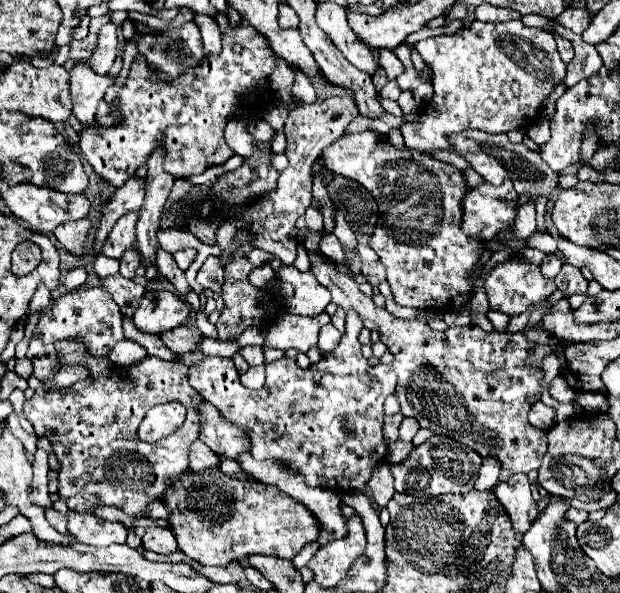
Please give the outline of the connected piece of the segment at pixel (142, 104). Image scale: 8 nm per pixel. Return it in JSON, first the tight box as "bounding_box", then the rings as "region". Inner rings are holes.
{"bounding_box":[80,18,276,188],"region":[[[240,18],[238,28],[226,28],[222,32],[222,52],[220,54],[206,54],[202,64],[198,68],[180,72],[180,76],[176,80],[160,80],[154,70],[148,66],[146,58],[142,54],[136,54],[134,64],[130,68],[130,76],[124,84],[124,88],[118,92],[118,98],[112,102],[112,106],[118,108],[120,112],[120,122],[104,128],[98,126],[98,132],[90,132],[90,128],[82,130],[80,134],[80,148],[84,158],[90,162],[90,166],[96,170],[96,174],[104,180],[108,180],[110,184],[114,184],[116,188],[124,184],[124,180],[132,178],[134,172],[140,166],[146,166],[152,150],[156,148],[156,144],[164,144],[166,148],[166,172],[172,174],[174,178],[182,178],[182,176],[190,176],[190,174],[202,174],[212,166],[222,166],[230,156],[230,150],[224,142],[224,128],[228,124],[228,120],[232,118],[232,108],[234,106],[244,106],[246,108],[246,100],[268,100],[268,96],[272,96],[272,86],[270,86],[270,74],[274,70],[276,58],[272,54],[272,48],[268,46],[266,38],[250,24],[246,24],[246,20]],[[234,44],[242,46],[242,52],[236,54],[232,50]]]}

